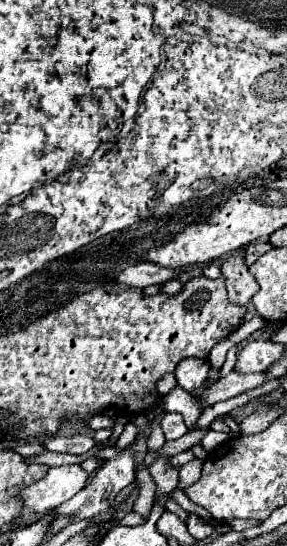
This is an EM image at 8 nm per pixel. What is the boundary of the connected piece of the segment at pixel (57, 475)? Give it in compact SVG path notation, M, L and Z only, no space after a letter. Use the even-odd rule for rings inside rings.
M79 465L51 467L43 479L23 487L17 493L17 499L23 503L19 519L33 517L59 507L75 493L79 493L85 487L87 479L89 475Z

